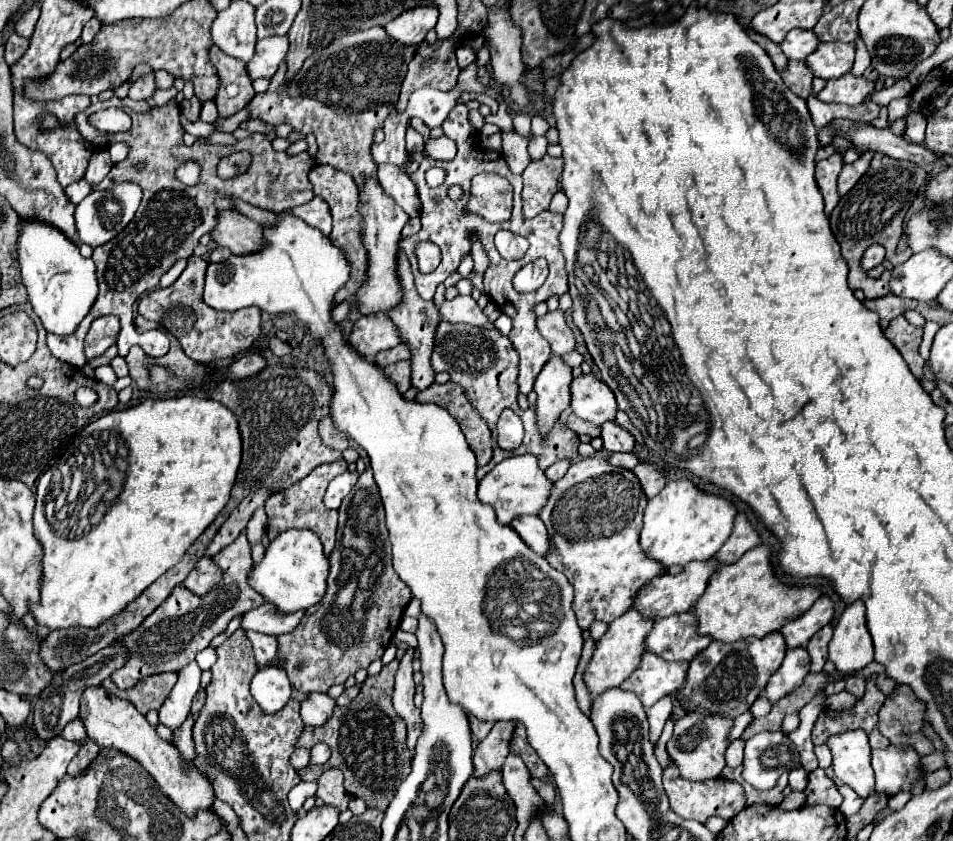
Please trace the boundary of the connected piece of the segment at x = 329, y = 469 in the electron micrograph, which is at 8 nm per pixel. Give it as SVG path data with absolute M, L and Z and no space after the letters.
M339 460L339 462L331 462L331 464L323 464L323 466L317 466L311 474L307 474L305 478L301 478L299 482L295 482L293 486L289 486L287 490L283 492L277 492L273 494L267 502L265 502L265 512L269 516L269 522L267 522L267 536L269 540L275 538L277 534L289 530L289 528L307 528L307 530L313 530L323 546L325 546L325 554L329 556L329 552L333 550L335 546L335 528L337 528L337 510L327 510L323 506L323 494L327 490L327 484L337 476L337 474L343 474L347 472L347 462L345 460Z

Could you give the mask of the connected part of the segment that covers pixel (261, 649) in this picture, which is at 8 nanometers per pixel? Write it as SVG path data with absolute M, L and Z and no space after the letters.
M247 630L245 634L247 634L247 638L253 644L253 652L255 652L259 668L271 666L271 664L279 664L279 658L277 658L277 638L275 636L261 634L261 632L251 632L251 630Z

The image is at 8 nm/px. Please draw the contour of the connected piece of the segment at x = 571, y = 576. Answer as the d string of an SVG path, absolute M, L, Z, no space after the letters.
M595 454L589 458L581 458L571 464L569 472L561 480L555 482L555 490L547 500L543 514L539 514L551 538L551 554L547 556L547 562L555 570L561 570L567 576L567 580L573 584L575 588L573 612L577 616L577 624L583 630L597 620L611 624L617 616L625 614L633 606L639 590L645 584L649 584L651 578L657 578L665 572L663 564L647 556L639 544L645 508L647 508L647 496L633 470L613 466L609 462L609 456Z

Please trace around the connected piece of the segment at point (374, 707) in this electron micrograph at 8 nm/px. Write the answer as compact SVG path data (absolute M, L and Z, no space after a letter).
M394 659L391 664L383 666L377 676L368 676L361 685L359 695L349 704L347 712L333 712L333 716L323 726L303 728L295 748L311 750L319 742L325 742L331 748L331 758L325 764L305 770L305 780L317 778L321 770L339 768L345 774L345 790L349 794L361 796L369 808L385 810L389 806L395 790L411 770L411 754L405 746L405 722L395 714L392 704L398 666L399 660Z

